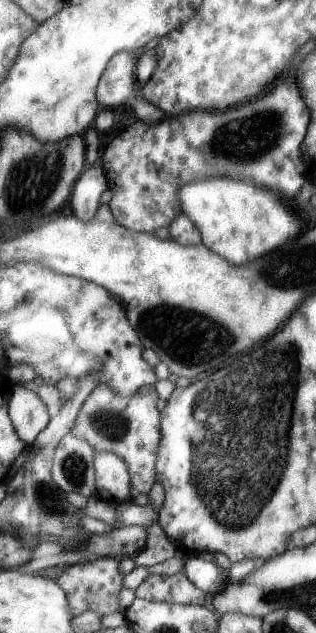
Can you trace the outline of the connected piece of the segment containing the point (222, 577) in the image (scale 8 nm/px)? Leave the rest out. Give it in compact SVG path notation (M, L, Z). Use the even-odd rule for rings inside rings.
M199 556L187 560L183 571L193 584L198 585L209 596L222 591L229 582L227 571L218 566L215 561L205 561Z

